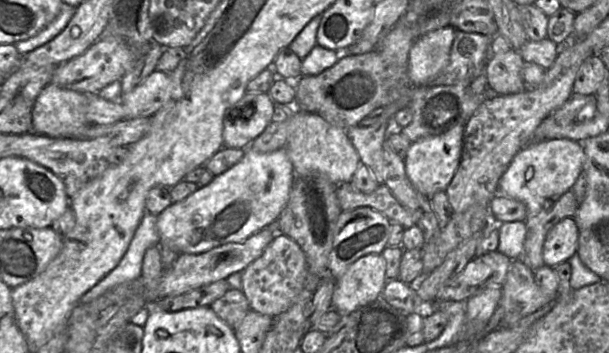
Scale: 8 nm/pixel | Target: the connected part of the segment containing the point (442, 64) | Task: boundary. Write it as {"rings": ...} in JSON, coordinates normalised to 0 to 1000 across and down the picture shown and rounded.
{"rings":[[[736,71],[690,102],[672,147],[672,218],[680,244],[708,241],[739,173],[749,82]]]}

